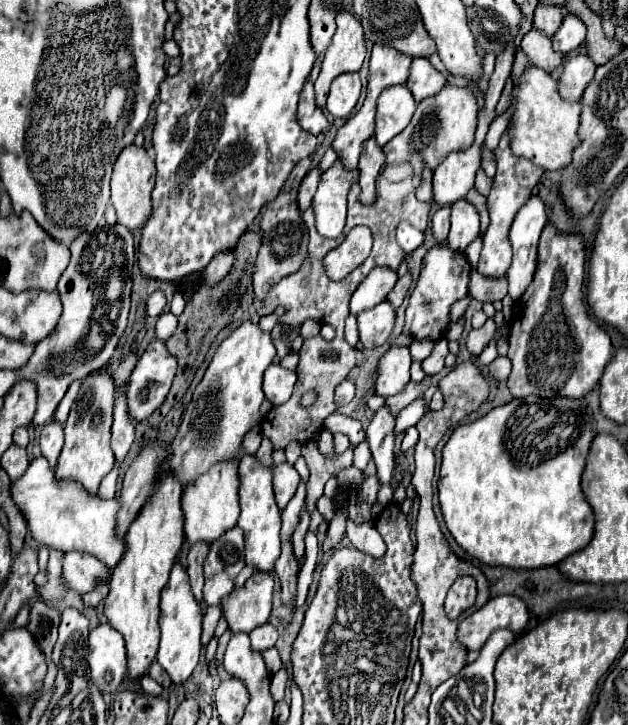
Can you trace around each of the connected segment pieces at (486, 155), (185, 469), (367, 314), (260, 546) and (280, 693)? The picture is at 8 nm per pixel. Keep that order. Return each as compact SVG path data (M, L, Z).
M484 143L481 146L481 167L490 178L493 178L496 173L496 165L494 161L494 153L485 148Z
M244 321L218 345L174 439L170 467L182 485L208 471L214 463L238 457L242 437L260 421L260 403L264 401L262 375L274 357L272 333L262 331L252 321Z
M388 301L378 303L372 309L366 309L358 315L358 327L360 327L360 341L366 349L384 345L394 329L396 313L390 307Z
M240 459L240 519L238 527L244 531L246 565L262 571L272 571L280 555L280 509L272 491L272 469L258 459Z
M282 667L280 671L276 671L276 673L272 675L272 687L270 687L270 693L272 693L274 701L284 699L284 691L286 691L288 681L290 681L290 671L288 671L288 667Z

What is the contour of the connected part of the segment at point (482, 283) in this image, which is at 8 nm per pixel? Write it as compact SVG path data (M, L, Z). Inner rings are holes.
M472 269L470 273L470 295L482 303L486 301L498 301L502 297L506 297L508 293L508 279L500 277L484 277L482 273L478 273L478 269Z

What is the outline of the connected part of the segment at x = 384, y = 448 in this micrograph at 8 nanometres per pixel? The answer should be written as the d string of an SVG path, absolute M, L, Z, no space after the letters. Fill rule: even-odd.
M386 405L372 417L366 429L366 437L370 443L372 459L376 463L378 481L382 485L390 483L394 469L394 415Z

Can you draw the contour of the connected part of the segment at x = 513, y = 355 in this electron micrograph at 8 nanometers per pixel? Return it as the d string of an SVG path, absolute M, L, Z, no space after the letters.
M546 223L540 245L538 245L538 267L536 275L530 283L530 287L524 291L524 295L516 301L518 317L512 321L510 329L510 349L508 359L512 361L512 373L508 377L508 387L514 397L570 397L580 399L584 397L602 377L602 371L606 363L612 357L612 343L610 335L588 315L584 305L584 239L580 233L568 233L562 235L552 223Z

